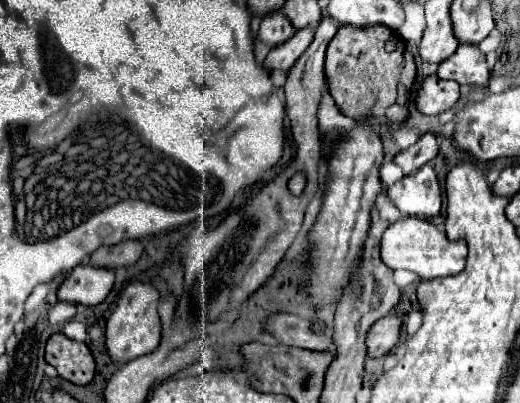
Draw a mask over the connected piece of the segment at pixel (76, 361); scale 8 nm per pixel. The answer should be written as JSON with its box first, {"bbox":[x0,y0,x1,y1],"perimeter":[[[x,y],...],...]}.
{"bbox":[45,334,95,384],"perimeter":[[[53,334],[45,344],[45,362],[55,366],[59,376],[73,384],[89,384],[95,374],[95,360],[85,342]]]}

